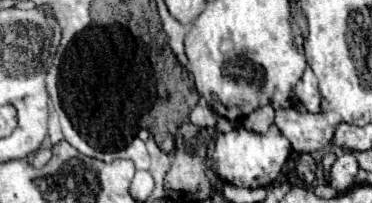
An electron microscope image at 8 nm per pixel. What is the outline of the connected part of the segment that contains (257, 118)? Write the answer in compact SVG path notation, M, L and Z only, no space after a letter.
M264 105L264 107L258 107L252 115L248 115L242 125L252 131L266 131L272 123L274 123L274 109L272 105Z

